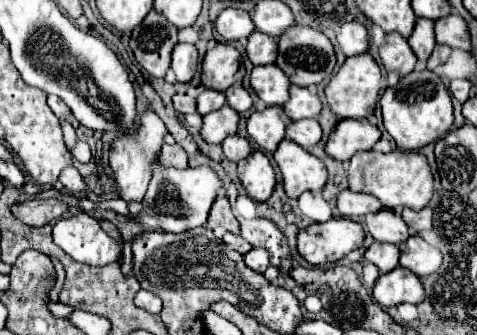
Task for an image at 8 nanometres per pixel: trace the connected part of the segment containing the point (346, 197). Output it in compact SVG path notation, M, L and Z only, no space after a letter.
M344 190L338 196L338 212L348 218L362 218L370 212L382 210L382 202L378 202L374 196L356 194L352 190Z

